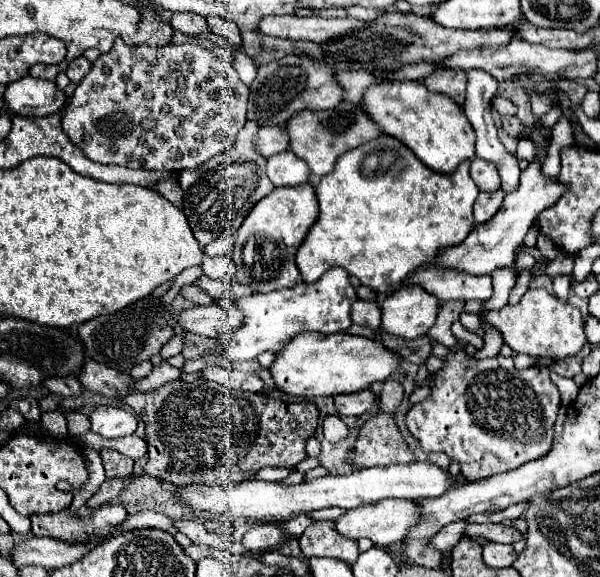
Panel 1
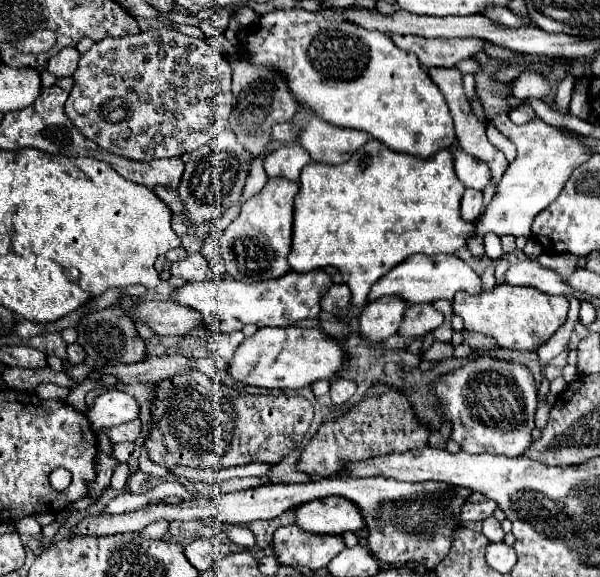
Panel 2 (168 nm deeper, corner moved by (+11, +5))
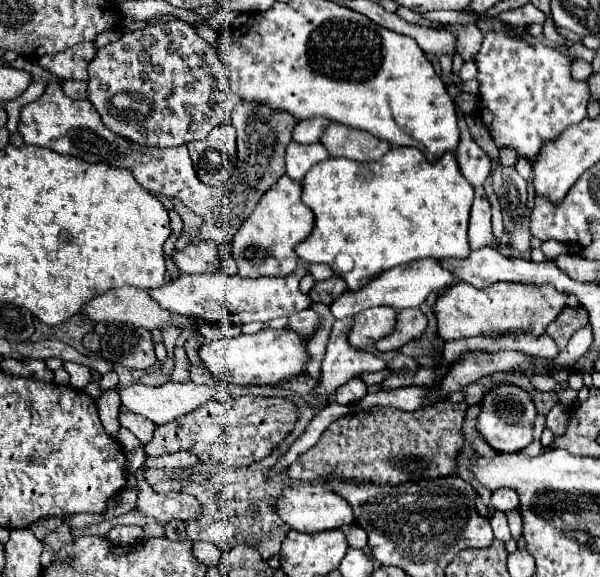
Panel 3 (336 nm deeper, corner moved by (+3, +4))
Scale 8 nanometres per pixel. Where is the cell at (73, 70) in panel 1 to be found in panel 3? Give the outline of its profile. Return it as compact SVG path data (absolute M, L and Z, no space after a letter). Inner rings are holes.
M93 41L77 43L57 55L43 55L39 59L39 65L51 73L55 73L59 79L73 79L73 81L87 81L87 65L97 55L97 47Z

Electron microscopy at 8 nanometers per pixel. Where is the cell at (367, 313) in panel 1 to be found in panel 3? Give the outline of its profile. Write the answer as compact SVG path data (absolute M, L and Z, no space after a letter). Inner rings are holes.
M333 275L331 279L317 281L307 295L311 297L311 301L329 305L329 303L331 303L333 299L337 299L345 289L347 289L347 287L345 287L345 281L343 281L341 277L337 277L337 275Z

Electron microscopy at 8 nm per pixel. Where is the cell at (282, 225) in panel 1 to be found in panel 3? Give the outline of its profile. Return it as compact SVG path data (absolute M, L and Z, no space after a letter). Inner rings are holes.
M283 175L273 191L261 199L253 215L243 223L233 241L233 257L239 265L241 277L261 277L261 275L289 275L295 271L299 257L295 245L305 241L313 229L313 211L301 201L301 183Z

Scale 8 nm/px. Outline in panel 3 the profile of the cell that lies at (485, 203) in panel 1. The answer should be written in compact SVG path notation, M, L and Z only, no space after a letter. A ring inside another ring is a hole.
M483 187L475 189L475 201L471 207L471 221L469 221L469 245L471 249L495 245L495 237L491 231L491 203Z

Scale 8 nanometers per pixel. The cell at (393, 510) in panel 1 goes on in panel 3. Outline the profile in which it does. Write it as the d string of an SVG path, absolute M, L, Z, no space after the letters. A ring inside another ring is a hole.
M295 483L289 485L281 491L281 495L277 497L275 503L275 511L279 513L279 517L295 531L301 533L317 533L317 531L327 531L327 529L339 529L347 523L353 523L353 513L349 503L337 495L335 491L331 491L329 487L325 487L323 483Z

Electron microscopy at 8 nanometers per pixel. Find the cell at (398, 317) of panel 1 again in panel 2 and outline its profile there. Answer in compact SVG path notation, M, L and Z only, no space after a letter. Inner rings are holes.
M383 296L369 302L361 314L361 334L371 342L383 342L397 334L407 302L401 296Z

